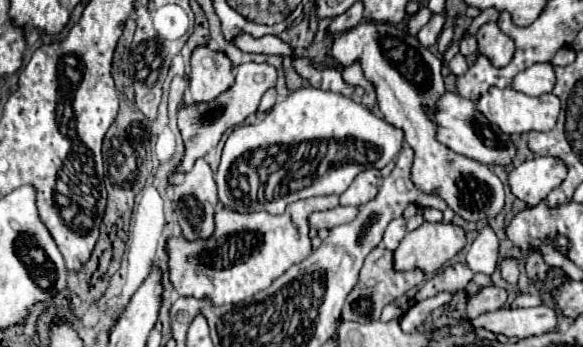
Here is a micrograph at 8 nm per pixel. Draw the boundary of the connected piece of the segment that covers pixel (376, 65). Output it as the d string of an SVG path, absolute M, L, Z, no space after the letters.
M362 22L352 30L346 30L334 38L332 58L342 66L350 66L354 60L362 62L362 70L376 86L378 108L384 112L384 120L404 130L404 140L414 148L412 182L426 194L440 194L446 204L464 220L486 220L496 216L504 206L504 184L486 166L450 152L436 140L436 124L422 110L422 104L432 106L438 96L444 94L444 80L440 74L442 60L424 48L406 30L394 24Z

